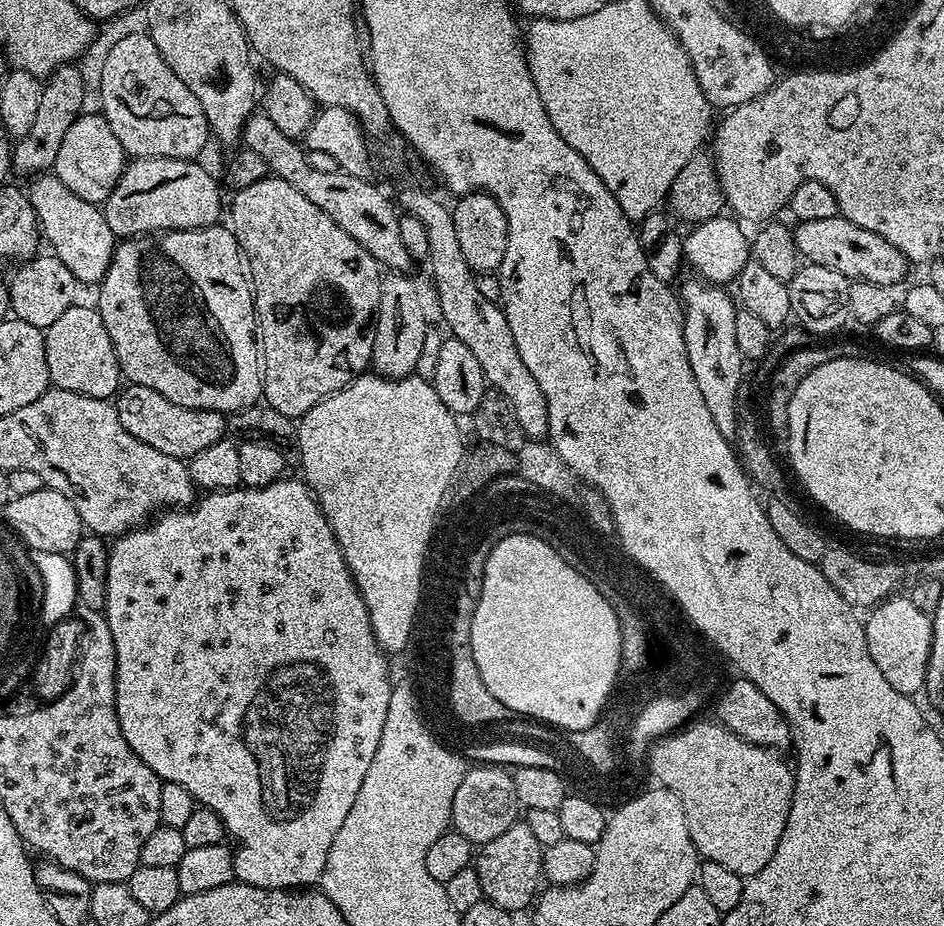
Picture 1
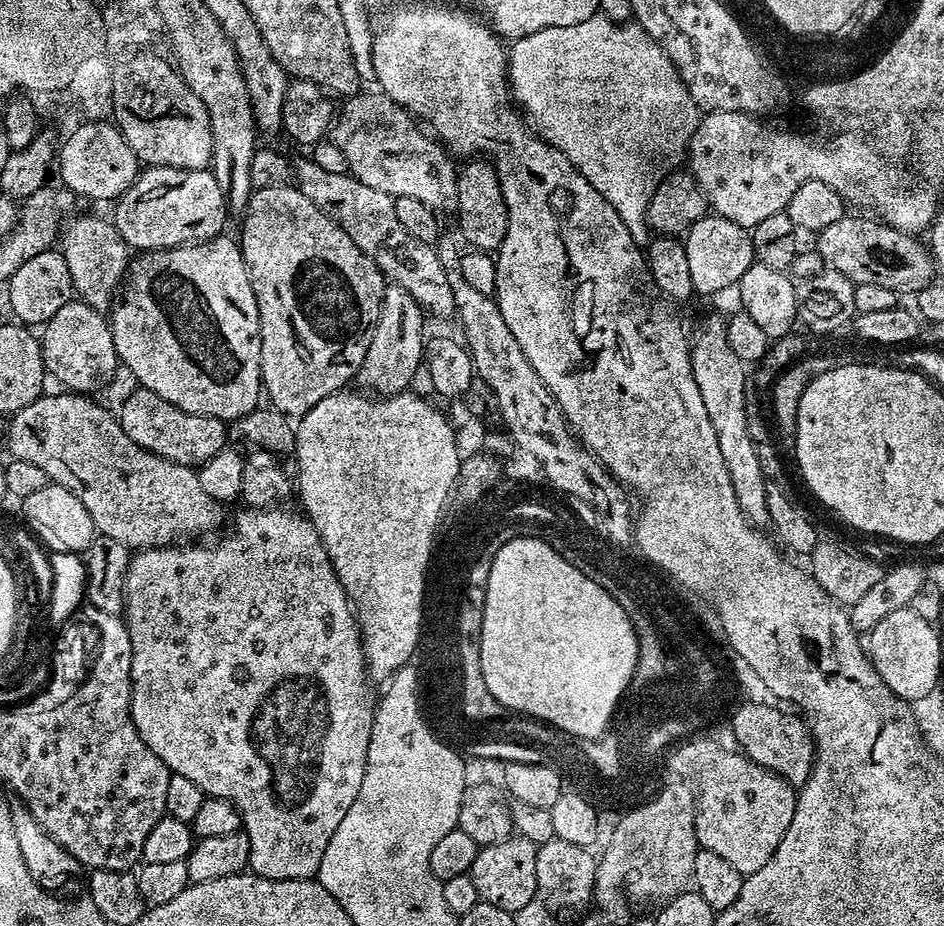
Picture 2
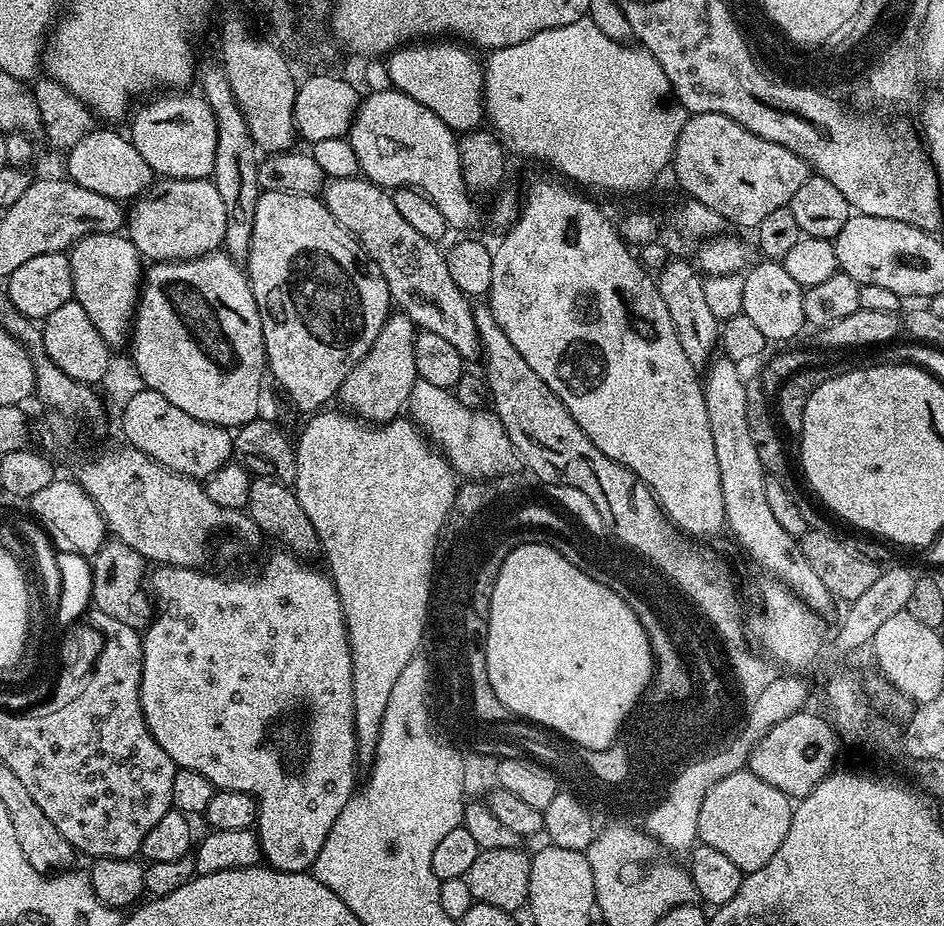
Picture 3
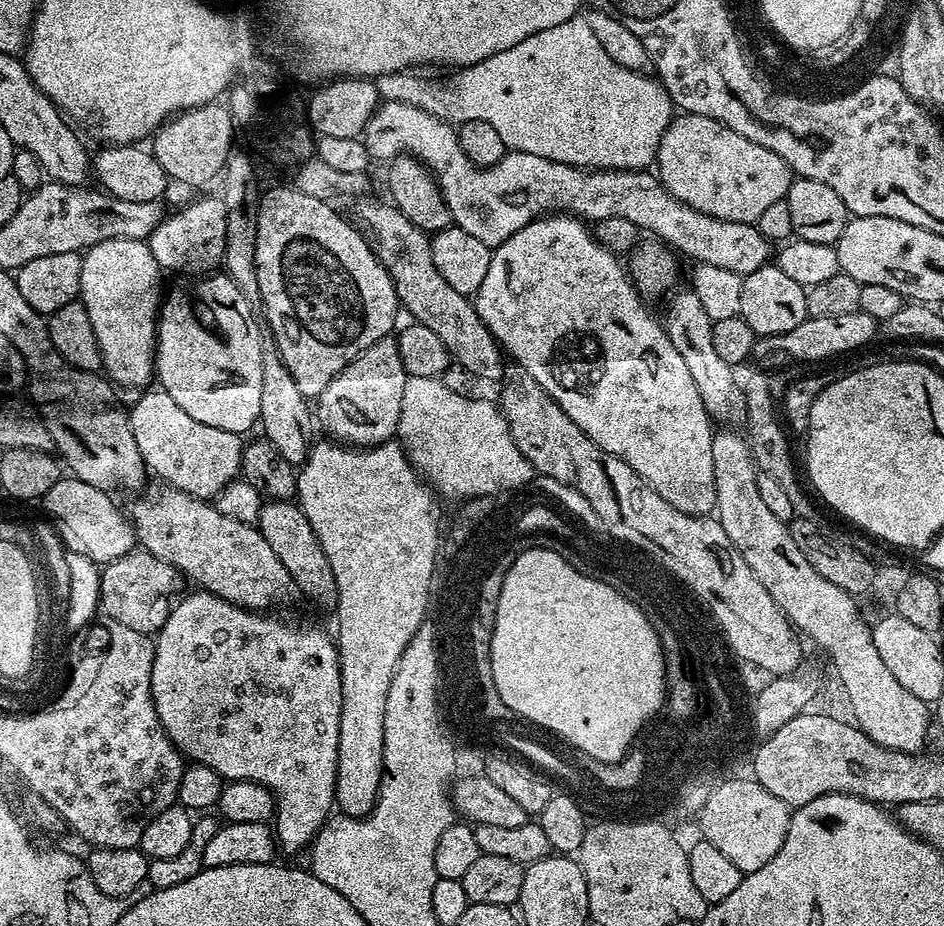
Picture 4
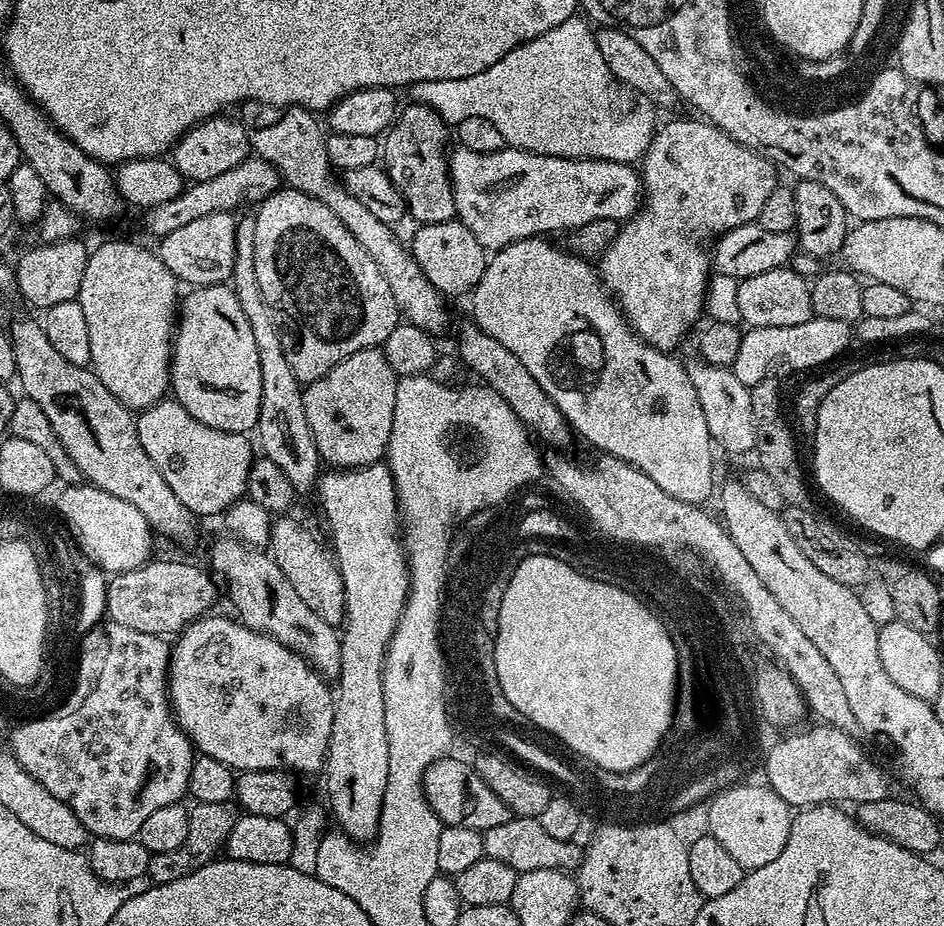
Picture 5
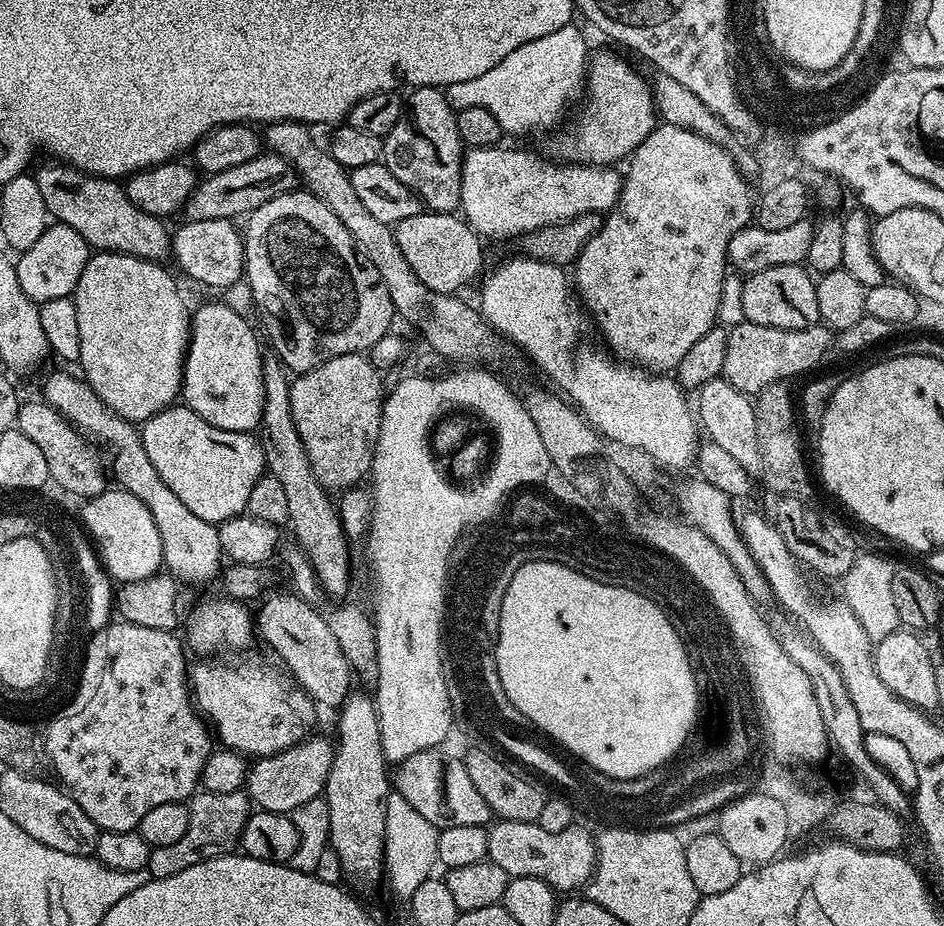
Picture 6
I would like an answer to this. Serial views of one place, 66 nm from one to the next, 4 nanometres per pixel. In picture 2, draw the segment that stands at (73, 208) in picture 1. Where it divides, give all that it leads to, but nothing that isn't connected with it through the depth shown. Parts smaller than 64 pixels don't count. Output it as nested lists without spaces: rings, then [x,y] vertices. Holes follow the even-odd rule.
[[[73,215],[63,225],[58,237],[58,248],[64,253],[66,266],[70,266],[73,293],[94,310],[107,313],[126,279],[130,249],[111,219],[80,215]]]

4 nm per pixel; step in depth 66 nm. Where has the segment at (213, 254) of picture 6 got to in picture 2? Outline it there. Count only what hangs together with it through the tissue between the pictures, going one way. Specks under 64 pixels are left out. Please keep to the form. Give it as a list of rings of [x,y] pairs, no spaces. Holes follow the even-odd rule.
[[[145,167],[140,175],[115,201],[116,216],[114,223],[120,237],[128,243],[129,249],[153,252],[163,248],[180,248],[183,244],[201,244],[204,240],[212,240],[225,231],[224,223],[230,219],[230,213],[222,186],[214,178],[210,170],[182,170],[181,168]]]

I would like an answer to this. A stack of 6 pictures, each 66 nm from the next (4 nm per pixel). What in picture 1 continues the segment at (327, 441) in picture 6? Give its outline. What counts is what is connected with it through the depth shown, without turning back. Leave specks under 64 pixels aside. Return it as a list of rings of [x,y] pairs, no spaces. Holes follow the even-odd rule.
[[[389,271],[380,282],[380,306],[374,317],[371,367],[379,375],[400,380],[415,373],[422,344],[430,331],[420,288],[403,271]]]

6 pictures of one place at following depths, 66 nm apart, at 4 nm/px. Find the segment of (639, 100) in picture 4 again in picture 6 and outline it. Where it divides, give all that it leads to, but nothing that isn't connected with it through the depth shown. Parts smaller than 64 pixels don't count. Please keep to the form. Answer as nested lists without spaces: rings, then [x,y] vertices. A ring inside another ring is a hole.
[[[571,23],[562,30],[554,30],[554,34],[534,38],[534,42],[518,46],[518,50],[510,50],[510,54],[506,54],[498,66],[486,70],[486,74],[478,74],[478,78],[470,78],[470,82],[451,85],[452,107],[459,110],[482,106],[482,110],[490,110],[490,114],[498,118],[505,133],[513,132],[516,136],[523,132],[544,132],[554,127],[563,118],[568,100],[574,99],[579,92],[581,95],[586,84],[590,51],[583,34],[576,27],[575,23]],[[540,68],[548,68],[545,80]]]

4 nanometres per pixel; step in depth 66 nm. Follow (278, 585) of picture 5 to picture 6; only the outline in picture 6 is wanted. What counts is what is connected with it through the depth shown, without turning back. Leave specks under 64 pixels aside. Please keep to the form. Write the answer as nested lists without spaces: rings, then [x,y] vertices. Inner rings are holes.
[[[291,590],[271,592],[259,601],[260,613],[256,612],[254,616],[255,631],[259,639],[261,636],[280,655],[281,662],[285,664],[283,667],[290,673],[291,679],[317,705],[332,710],[339,709],[351,695],[354,676],[338,638],[331,633],[325,613],[320,613],[319,607],[308,604]]]

